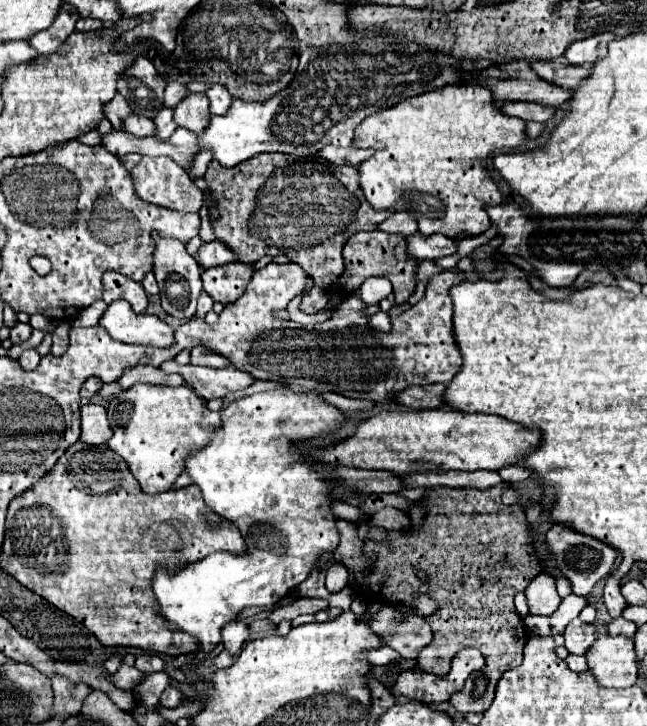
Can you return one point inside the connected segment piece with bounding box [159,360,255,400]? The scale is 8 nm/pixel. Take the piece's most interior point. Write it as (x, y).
(209, 383)

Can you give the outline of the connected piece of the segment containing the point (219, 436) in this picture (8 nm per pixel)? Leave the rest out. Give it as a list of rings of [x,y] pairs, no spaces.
[[[277,388],[251,394],[222,409],[221,428],[215,430],[213,442],[187,458],[185,470],[201,488],[205,504],[219,516],[231,520],[247,542],[247,554],[243,556],[215,552],[197,564],[185,566],[177,574],[169,574],[165,568],[157,570],[155,574],[153,592],[161,604],[163,616],[177,624],[183,632],[195,636],[203,652],[211,652],[217,646],[221,628],[227,622],[237,620],[237,614],[243,608],[277,604],[293,588],[307,580],[321,554],[335,552],[339,544],[339,532],[335,528],[337,516],[331,512],[331,504],[335,500],[333,488],[329,486],[323,472],[317,472],[311,464],[307,464],[295,444],[341,428],[345,418],[347,416],[339,408],[325,402],[323,396],[313,390]]]

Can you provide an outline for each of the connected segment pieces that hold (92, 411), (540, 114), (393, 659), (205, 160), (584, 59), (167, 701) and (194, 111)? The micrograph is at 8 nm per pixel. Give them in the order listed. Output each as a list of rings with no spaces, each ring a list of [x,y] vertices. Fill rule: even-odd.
[[[87,404],[81,408],[81,442],[85,444],[107,444],[113,430],[107,420],[107,410],[97,404]]]
[[[507,102],[499,104],[499,110],[503,110],[507,116],[515,116],[521,120],[535,120],[535,122],[547,122],[557,112],[555,108],[537,102]]]
[[[383,646],[381,650],[369,650],[369,654],[365,654],[369,658],[369,662],[375,662],[375,666],[387,666],[387,664],[397,664],[401,660],[401,656],[389,648]]]
[[[209,149],[202,151],[201,154],[195,158],[195,164],[193,164],[191,178],[199,178],[199,176],[203,176],[203,174],[205,174],[205,170],[207,170],[207,164],[209,164],[211,160],[211,151]]]
[[[603,32],[603,34],[595,34],[587,40],[581,42],[573,42],[573,46],[569,46],[567,50],[567,62],[569,64],[581,64],[581,66],[591,66],[597,60],[605,58],[607,54],[607,44],[615,40],[615,34]]]
[[[169,686],[169,688],[161,694],[161,704],[163,704],[165,708],[175,708],[175,706],[181,702],[181,698],[183,698],[183,694],[181,694],[177,688]]]
[[[189,94],[179,106],[175,106],[175,122],[195,134],[201,134],[211,120],[209,98],[205,94]]]

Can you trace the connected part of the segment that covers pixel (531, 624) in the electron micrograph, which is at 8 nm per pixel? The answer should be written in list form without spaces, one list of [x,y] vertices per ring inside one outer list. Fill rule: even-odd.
[[[525,616],[525,624],[527,624],[527,630],[537,634],[537,636],[549,636],[551,634],[547,616]]]

